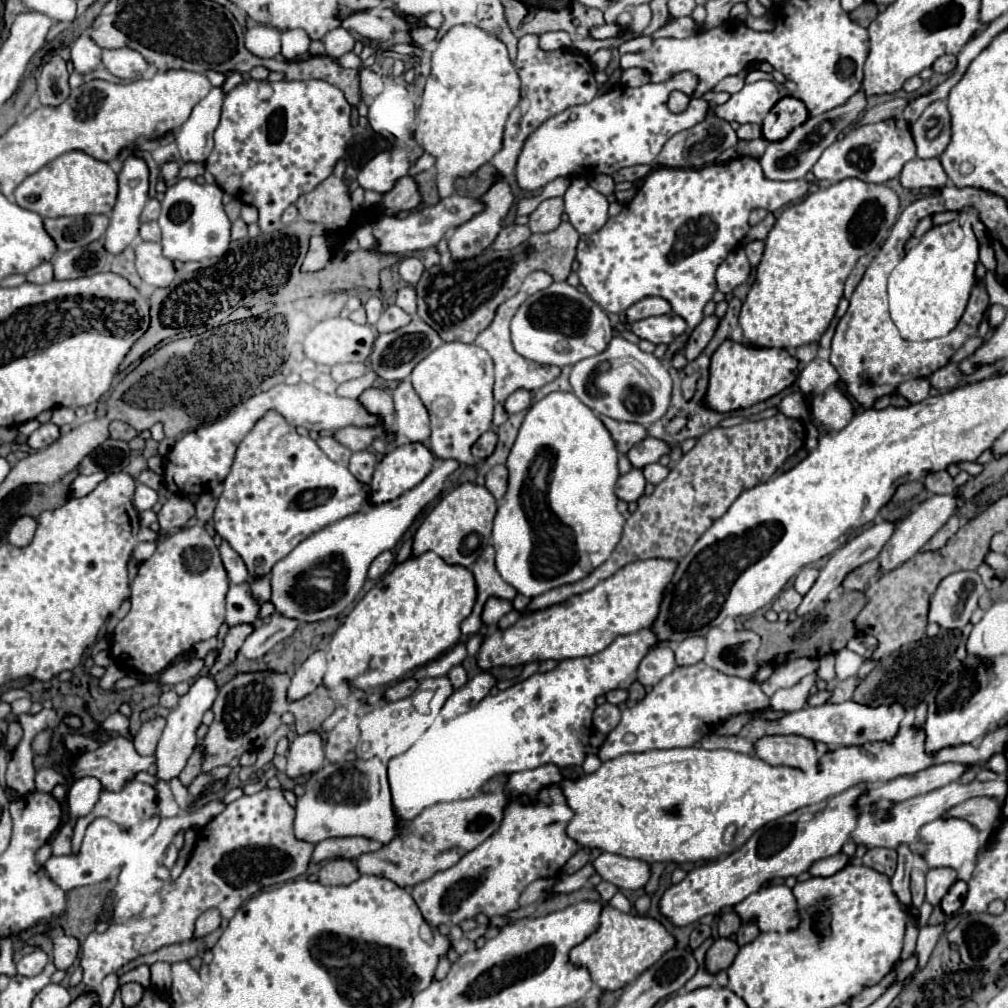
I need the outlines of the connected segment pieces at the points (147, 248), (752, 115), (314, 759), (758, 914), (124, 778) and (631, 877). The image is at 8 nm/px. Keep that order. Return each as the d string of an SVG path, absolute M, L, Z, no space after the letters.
M140 242L134 246L136 270L148 286L168 286L174 280L174 268L168 258L162 256L162 246L156 242Z
M760 80L754 84L746 84L738 94L732 94L732 98L724 106L714 106L716 116L728 120L728 122L756 122L762 124L764 116L770 112L770 108L780 100L780 90L772 80Z
M320 730L306 732L302 736L296 736L288 750L288 766L286 774L290 778L316 772L324 762L324 742L320 736Z
M786 884L770 886L750 894L746 900L734 906L744 922L756 920L762 932L786 932L798 926L796 900Z
M114 736L104 742L94 752L84 752L77 756L70 776L74 780L94 776L100 780L102 790L114 790L126 786L142 770L148 770L154 764L154 758L142 758L130 740Z
M602 852L592 860L596 874L600 874L606 882L612 882L620 890L636 890L642 888L650 878L650 868L642 860L624 858L618 854Z

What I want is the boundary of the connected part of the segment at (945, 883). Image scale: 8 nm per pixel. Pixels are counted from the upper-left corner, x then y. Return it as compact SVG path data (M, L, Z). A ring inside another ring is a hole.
M938 868L938 870L928 870L926 874L926 900L932 906L938 906L944 894L950 890L950 886L958 880L956 870L950 868Z

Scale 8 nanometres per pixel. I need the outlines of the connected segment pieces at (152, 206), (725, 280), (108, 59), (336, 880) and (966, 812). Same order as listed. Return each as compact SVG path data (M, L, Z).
M148 200L148 204L144 206L144 212L140 216L140 222L158 220L158 214L160 214L160 202L158 200Z
M742 248L734 250L734 254L728 254L726 262L718 266L716 270L716 286L722 294L730 294L736 286L744 284L750 276L750 264Z
M118 48L118 50L102 50L102 64L106 70L122 80L136 80L140 78L148 62L142 58L140 52L132 48Z
M328 860L324 862L318 880L322 884L330 884L330 886L346 886L350 882L356 882L360 878L360 872L356 868L356 864L352 860Z
M970 798L946 812L944 818L966 818L976 830L992 830L1000 816L1000 804L994 798Z

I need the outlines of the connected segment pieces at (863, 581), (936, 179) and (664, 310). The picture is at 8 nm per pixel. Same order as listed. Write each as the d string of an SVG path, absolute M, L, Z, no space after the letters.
M878 560L866 562L866 566L858 566L858 570L852 570L844 578L842 586L844 586L844 590L864 590L866 584L876 576L878 576Z
M914 158L906 162L900 174L900 184L908 190L920 190L920 188L944 188L948 182L948 176L940 164L938 158Z
M644 298L644 300L636 302L634 306L630 306L624 316L626 316L626 322L632 324L636 320L656 316L656 314L668 314L668 312L670 312L670 306L668 306L666 300L662 300L662 298Z

